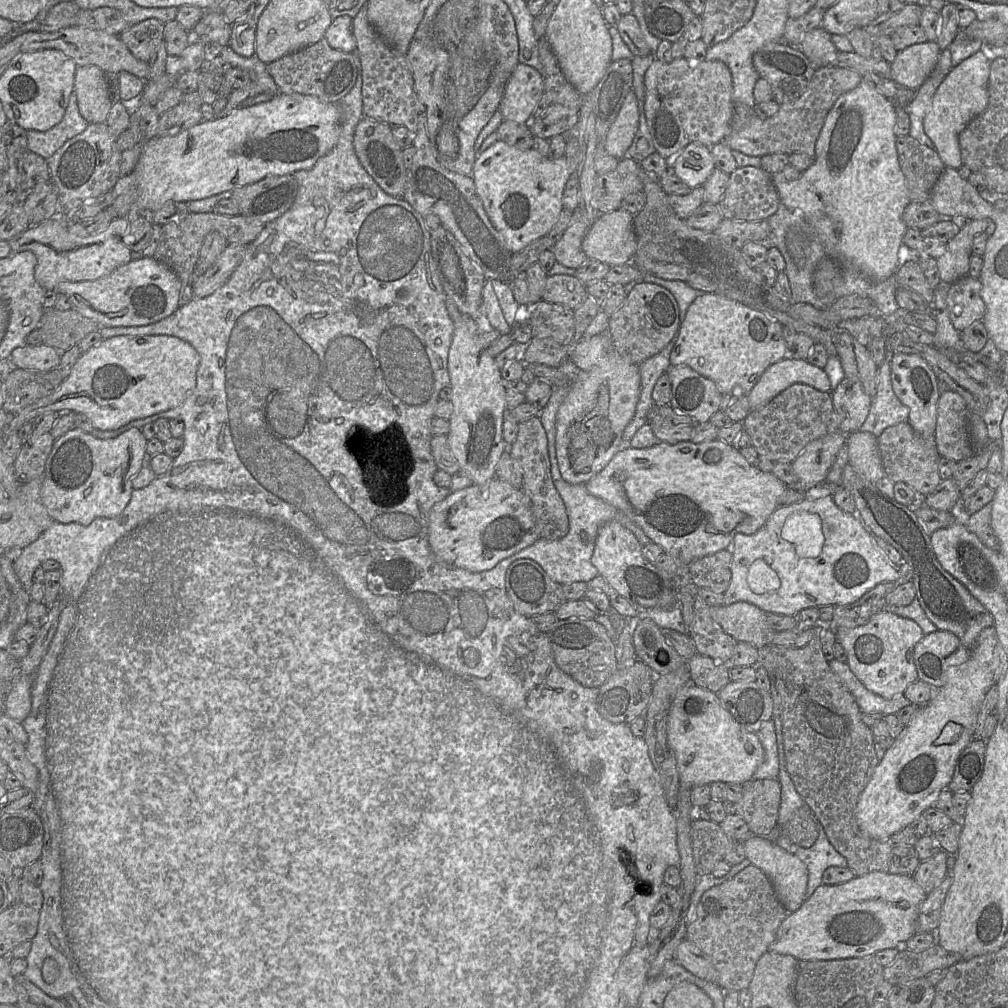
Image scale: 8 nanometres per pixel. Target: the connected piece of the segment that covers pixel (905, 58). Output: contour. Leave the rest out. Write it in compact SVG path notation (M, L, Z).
M936 42L911 45L897 52L890 63L891 78L911 90L918 89L934 70L940 55Z

